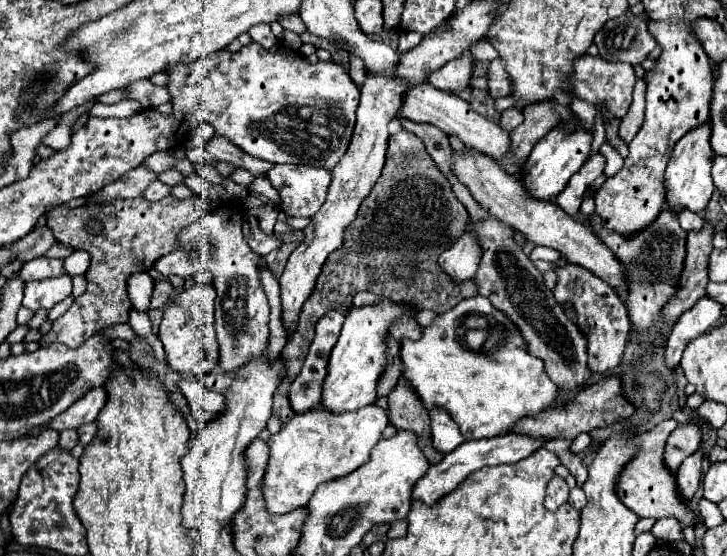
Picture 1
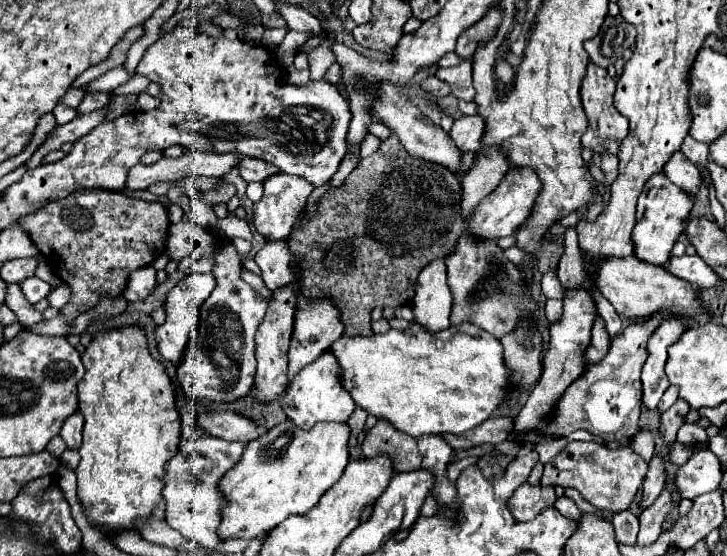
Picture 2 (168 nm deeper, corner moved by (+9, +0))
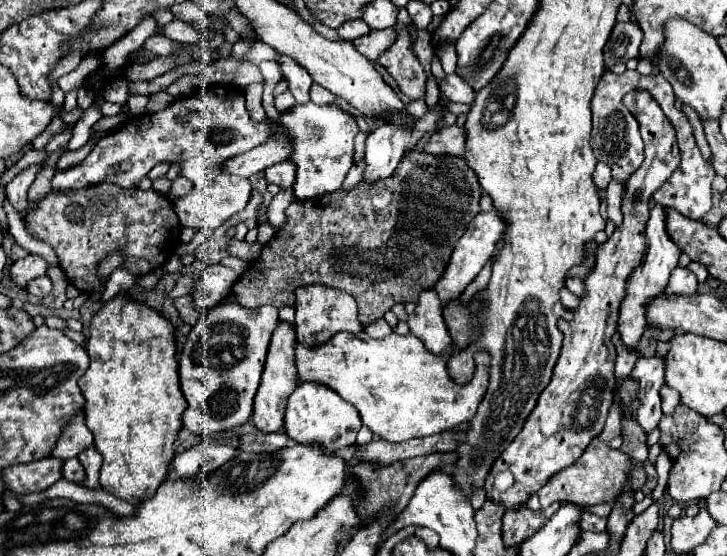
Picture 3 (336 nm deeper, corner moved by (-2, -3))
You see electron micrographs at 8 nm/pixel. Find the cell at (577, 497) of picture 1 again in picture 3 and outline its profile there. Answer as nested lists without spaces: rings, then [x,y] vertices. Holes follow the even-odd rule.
[[[583,512],[581,516],[581,530],[591,530],[591,532],[603,532],[607,524],[607,518],[595,516],[591,512]]]

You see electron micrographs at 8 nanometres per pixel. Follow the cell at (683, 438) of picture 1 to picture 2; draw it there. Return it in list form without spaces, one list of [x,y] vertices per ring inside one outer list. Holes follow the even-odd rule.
[[[654,455],[648,465],[648,475],[642,487],[642,501],[640,501],[642,509],[650,507],[658,499],[660,491],[664,489],[664,483],[666,483],[666,459]]]

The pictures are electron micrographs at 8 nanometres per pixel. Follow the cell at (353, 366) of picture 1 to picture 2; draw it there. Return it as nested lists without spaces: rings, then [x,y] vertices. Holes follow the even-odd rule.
[[[324,351],[314,363],[304,367],[294,381],[290,383],[290,389],[286,389],[286,397],[282,401],[282,409],[298,427],[310,429],[312,425],[320,421],[348,421],[352,415],[356,403],[348,391],[344,391],[344,385],[340,383],[340,365],[336,363],[336,357],[332,351]]]

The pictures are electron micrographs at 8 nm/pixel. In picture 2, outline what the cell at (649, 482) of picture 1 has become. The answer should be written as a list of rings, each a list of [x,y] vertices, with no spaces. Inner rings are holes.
[[[570,441],[558,457],[544,465],[544,475],[540,485],[562,485],[574,487],[582,497],[592,503],[604,517],[630,509],[638,489],[644,483],[644,459],[628,447],[610,449],[594,441]]]

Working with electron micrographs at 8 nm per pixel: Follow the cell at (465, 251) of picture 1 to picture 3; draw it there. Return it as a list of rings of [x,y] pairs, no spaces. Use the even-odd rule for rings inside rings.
[[[433,290],[421,294],[419,304],[409,316],[407,324],[409,332],[423,344],[427,344],[427,350],[431,350],[433,354],[443,354],[443,350],[447,350],[447,346],[451,344],[451,336],[447,334],[443,322],[443,304]]]

